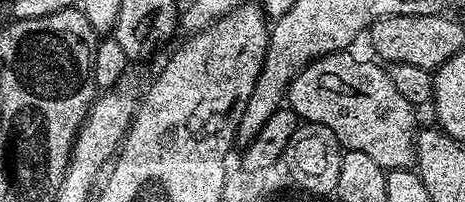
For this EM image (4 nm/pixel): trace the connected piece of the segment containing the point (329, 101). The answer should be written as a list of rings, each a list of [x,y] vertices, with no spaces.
[[[348,51],[333,52],[330,56],[320,56],[317,60],[312,60],[303,71],[297,73],[297,77],[289,84],[287,93],[288,107],[302,121],[310,124],[322,124],[327,126],[327,130],[331,130],[331,134],[335,134],[335,138],[339,138],[342,149],[350,152],[358,152],[359,154],[367,154],[374,162],[379,162],[379,166],[386,170],[395,168],[413,168],[417,163],[417,134],[419,131],[419,123],[417,124],[417,116],[415,113],[415,105],[407,102],[407,98],[403,98],[403,94],[399,94],[399,90],[395,90],[395,82],[391,82],[388,71],[380,63],[372,64],[369,60],[356,60],[355,57],[349,56]]]

